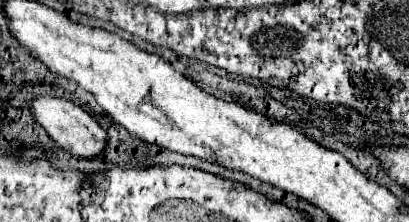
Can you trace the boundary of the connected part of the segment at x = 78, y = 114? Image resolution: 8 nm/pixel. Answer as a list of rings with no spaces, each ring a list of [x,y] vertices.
[[[38,97],[32,101],[32,113],[36,115],[36,119],[42,123],[42,127],[48,131],[48,135],[68,153],[78,155],[78,157],[86,157],[86,159],[94,159],[98,155],[104,153],[106,149],[106,131],[96,123],[94,117],[90,117],[84,109],[80,109],[78,105],[58,99],[58,97]]]

